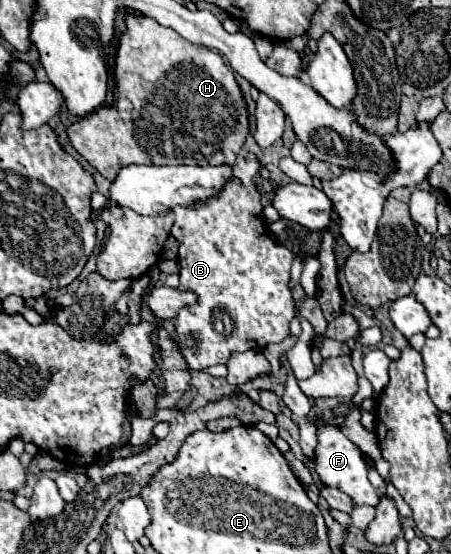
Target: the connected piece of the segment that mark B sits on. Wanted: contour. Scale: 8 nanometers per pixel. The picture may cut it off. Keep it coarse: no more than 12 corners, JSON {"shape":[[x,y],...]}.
{"shape":[[252,177],[176,207],[188,369],[284,341],[292,251],[276,243]]}

